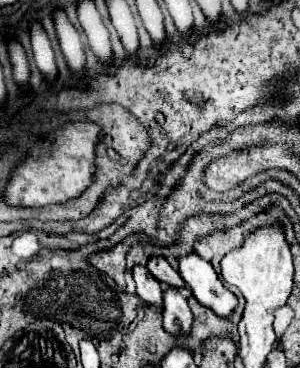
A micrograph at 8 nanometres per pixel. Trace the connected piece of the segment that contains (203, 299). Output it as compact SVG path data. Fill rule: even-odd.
M198 253L182 255L178 259L178 271L186 285L192 289L192 295L216 315L230 315L236 307L236 295L222 285L212 265L202 259Z

